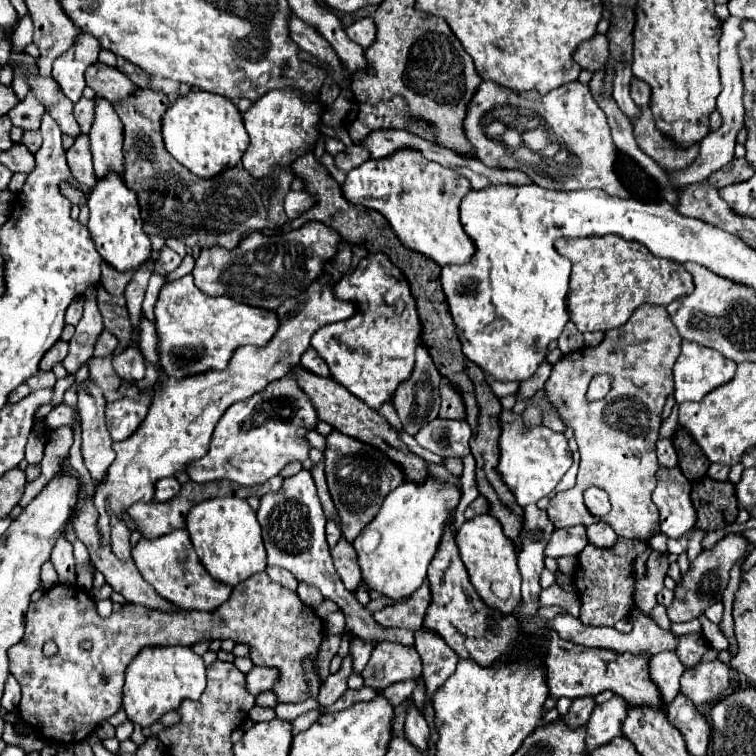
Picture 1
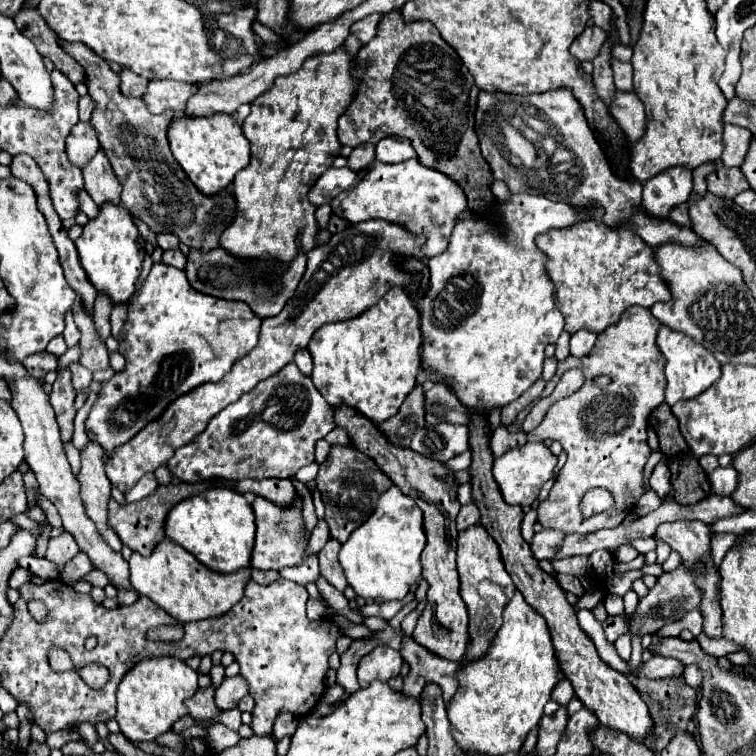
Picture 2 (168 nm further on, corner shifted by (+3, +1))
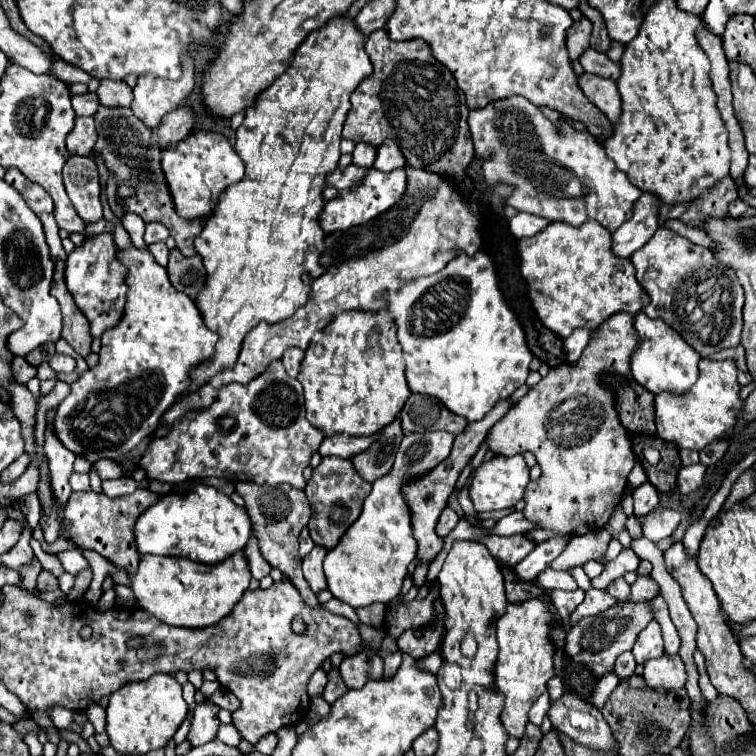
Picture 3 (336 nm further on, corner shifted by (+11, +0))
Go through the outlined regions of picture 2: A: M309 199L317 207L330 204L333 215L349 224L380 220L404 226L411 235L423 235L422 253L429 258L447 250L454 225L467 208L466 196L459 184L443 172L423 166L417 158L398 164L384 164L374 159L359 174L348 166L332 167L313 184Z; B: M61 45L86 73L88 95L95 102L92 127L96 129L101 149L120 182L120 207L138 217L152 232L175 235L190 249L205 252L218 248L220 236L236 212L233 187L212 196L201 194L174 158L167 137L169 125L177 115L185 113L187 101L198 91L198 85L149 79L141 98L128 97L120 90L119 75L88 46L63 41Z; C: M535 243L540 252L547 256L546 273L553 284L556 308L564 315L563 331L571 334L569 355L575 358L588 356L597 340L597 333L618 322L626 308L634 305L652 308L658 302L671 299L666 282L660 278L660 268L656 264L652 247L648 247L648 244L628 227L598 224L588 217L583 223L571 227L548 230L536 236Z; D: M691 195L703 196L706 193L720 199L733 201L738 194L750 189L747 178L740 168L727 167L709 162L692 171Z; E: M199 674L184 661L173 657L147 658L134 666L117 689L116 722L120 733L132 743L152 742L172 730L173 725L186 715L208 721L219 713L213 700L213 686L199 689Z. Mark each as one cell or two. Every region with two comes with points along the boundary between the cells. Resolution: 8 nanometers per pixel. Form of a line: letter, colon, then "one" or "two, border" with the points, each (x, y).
A: two, border (358, 174), (354, 183), (347, 189), (340, 191), (329, 203)
B: two, border (141, 96), (143, 104), (150, 112), (159, 114), (165, 109), (170, 109), (176, 115)
C: two, border (596, 333), (592, 329), (580, 328), (571, 335)
D: two, border (717, 164), (705, 178), (707, 192)
E: two, border (198, 688), (184, 703), (189, 714)

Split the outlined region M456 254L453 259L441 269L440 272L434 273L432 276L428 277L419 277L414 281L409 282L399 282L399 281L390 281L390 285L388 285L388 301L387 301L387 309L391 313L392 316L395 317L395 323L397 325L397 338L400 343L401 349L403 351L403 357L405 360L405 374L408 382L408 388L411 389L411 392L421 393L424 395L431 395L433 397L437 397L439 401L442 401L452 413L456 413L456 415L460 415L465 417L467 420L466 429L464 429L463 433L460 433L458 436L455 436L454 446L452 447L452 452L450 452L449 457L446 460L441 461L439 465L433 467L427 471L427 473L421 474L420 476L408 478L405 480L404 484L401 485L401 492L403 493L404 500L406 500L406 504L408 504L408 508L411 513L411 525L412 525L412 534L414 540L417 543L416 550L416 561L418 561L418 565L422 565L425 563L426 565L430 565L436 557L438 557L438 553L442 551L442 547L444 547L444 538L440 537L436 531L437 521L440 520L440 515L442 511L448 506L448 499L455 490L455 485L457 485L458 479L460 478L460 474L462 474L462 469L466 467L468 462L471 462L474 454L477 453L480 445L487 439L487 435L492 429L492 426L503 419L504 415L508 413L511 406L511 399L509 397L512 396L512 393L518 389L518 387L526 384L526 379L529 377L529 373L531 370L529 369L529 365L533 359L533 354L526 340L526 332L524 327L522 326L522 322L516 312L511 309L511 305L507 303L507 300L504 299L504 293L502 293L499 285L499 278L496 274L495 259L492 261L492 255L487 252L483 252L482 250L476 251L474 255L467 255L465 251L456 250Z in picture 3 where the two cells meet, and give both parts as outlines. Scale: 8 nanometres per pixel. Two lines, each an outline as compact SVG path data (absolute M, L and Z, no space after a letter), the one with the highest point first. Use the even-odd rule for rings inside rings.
M456 250L455 252L454 258L448 262L444 269L441 269L438 273L434 273L432 276L419 277L419 279L409 282L391 280L390 285L388 285L387 309L395 317L397 338L405 360L405 374L408 388L414 393L437 397L452 413L465 417L467 424L471 424L483 420L484 416L487 416L488 412L491 412L495 408L495 405L499 404L500 401L508 400L518 387L526 384L526 379L529 377L529 373L531 373L529 365L533 359L533 354L527 343L526 332L520 318L511 309L511 305L507 303L507 300L504 299L504 293L500 289L499 278L496 274L496 261L495 259L492 261L494 257L482 250L476 251L472 256L467 255L462 250Z
M510 398L500 401L491 412L488 412L487 416L484 416L483 420L467 424L463 433L455 436L452 452L450 452L446 460L441 461L436 467L429 469L427 473L408 478L408 480L405 480L404 484L401 485L401 492L411 513L412 534L417 543L415 559L418 561L418 565L422 565L423 563L430 565L434 559L438 557L438 553L442 551L445 537L438 535L436 531L437 521L440 520L442 511L448 506L448 499L452 491L455 490L455 485L457 485L460 474L462 474L462 469L466 467L468 462L471 462L472 457L477 453L480 445L487 439L487 435L492 429L492 426L494 426L497 421L500 421L500 419L503 419L504 415L510 410L510 406Z

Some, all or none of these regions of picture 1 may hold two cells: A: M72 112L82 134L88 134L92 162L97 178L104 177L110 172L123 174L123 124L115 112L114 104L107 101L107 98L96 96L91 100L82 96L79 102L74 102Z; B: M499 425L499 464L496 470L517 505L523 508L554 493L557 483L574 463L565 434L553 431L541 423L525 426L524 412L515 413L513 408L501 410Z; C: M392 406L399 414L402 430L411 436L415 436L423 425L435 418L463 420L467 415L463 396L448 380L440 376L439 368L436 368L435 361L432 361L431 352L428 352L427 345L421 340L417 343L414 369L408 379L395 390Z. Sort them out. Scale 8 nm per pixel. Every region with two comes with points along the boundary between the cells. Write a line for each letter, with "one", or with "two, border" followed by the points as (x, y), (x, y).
A: two, border (94, 99), (93, 120), (89, 133)
B: one
C: two, border (445, 379), (439, 386), (438, 417)

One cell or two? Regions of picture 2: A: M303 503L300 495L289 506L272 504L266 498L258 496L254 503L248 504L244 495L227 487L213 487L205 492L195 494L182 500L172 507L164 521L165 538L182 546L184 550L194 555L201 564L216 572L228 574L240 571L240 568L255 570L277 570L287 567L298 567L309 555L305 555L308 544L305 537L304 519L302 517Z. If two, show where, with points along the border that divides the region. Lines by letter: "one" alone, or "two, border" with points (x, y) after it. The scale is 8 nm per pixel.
A: two, border (251, 505), (254, 514), (254, 543), (250, 555), (251, 566)

